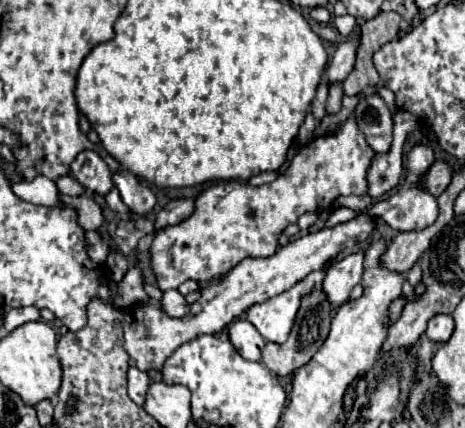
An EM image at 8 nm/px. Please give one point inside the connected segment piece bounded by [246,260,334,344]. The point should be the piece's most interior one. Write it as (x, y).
(273, 319)

